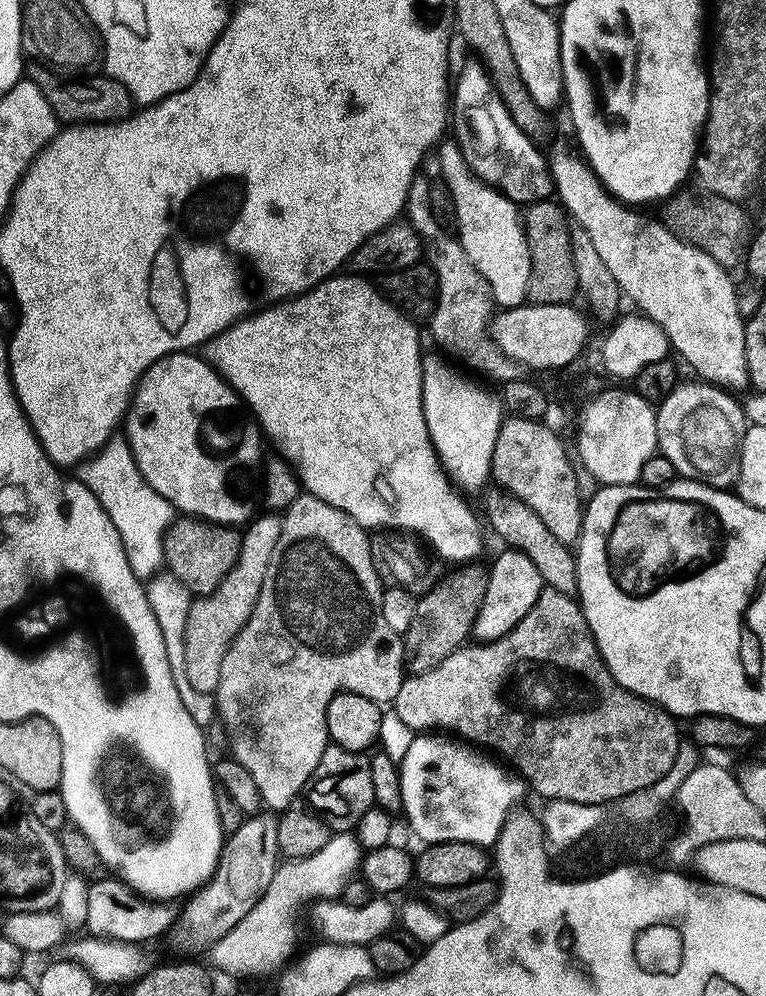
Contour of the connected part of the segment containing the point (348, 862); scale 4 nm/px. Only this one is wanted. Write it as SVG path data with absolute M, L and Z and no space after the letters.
M333 833L317 854L281 861L266 893L246 912L242 921L209 945L207 963L230 976L266 976L278 971L294 952L294 910L302 900L339 899L362 863L363 848L355 833Z

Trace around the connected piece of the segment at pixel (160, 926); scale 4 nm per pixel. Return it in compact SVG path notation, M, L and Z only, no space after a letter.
M96 878L89 883L87 915L84 924L87 935L97 940L117 940L127 944L147 945L147 940L156 940L168 931L173 931L178 920L175 903L150 900L135 892L119 878Z

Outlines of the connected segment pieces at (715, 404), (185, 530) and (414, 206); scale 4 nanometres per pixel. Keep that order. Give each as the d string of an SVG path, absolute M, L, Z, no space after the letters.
M691 378L677 383L674 390L665 400L661 400L656 408L657 416L657 449L659 455L670 458L674 462L677 477L696 480L700 484L708 484L711 488L731 489L738 478L740 469L740 443L744 437L746 417L741 401L735 400L731 391L725 390L709 382L701 382Z
M176 518L164 535L164 563L167 571L178 578L193 597L209 596L230 574L240 557L241 533L226 524L210 524L195 518Z
M417 178L410 186L406 220L424 243L426 263L432 268L434 277L435 304L430 317L432 340L441 348L437 348L441 353L447 354L461 365L464 363L465 369L473 368L468 369L473 373L481 372L476 373L481 377L489 376L492 380L500 380L499 382L525 379L524 365L511 360L492 340L490 325L494 315L494 301L490 286L478 274L478 270L474 270L474 262L470 262L466 250L462 250L459 239L438 226L434 210L430 210L428 185L427 179Z

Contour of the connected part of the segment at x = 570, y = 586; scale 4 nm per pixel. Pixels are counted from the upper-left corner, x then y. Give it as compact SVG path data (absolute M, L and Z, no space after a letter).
M499 486L489 487L487 492L488 497L484 500L485 513L483 512L483 515L486 520L486 515L488 515L493 530L505 540L503 543L507 547L517 548L526 554L534 562L534 566L538 566L538 574L542 574L547 587L569 594L575 593L576 557L573 549L569 545L558 542L558 538L554 538L554 534L550 534L548 527L542 523L542 518L538 518L538 514L534 514L534 510L526 506L526 502L514 498L514 494L505 492Z

